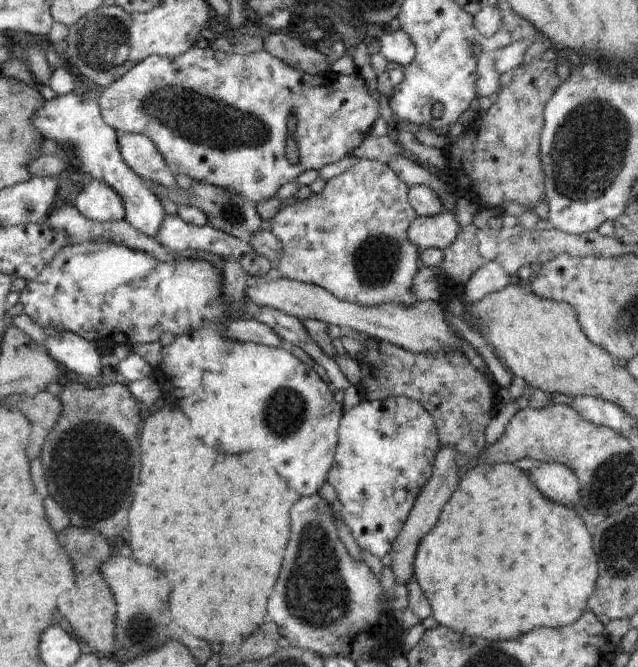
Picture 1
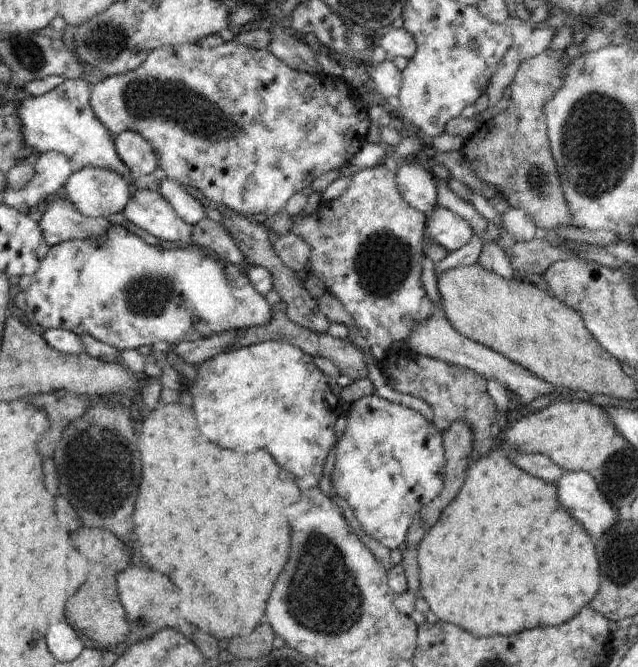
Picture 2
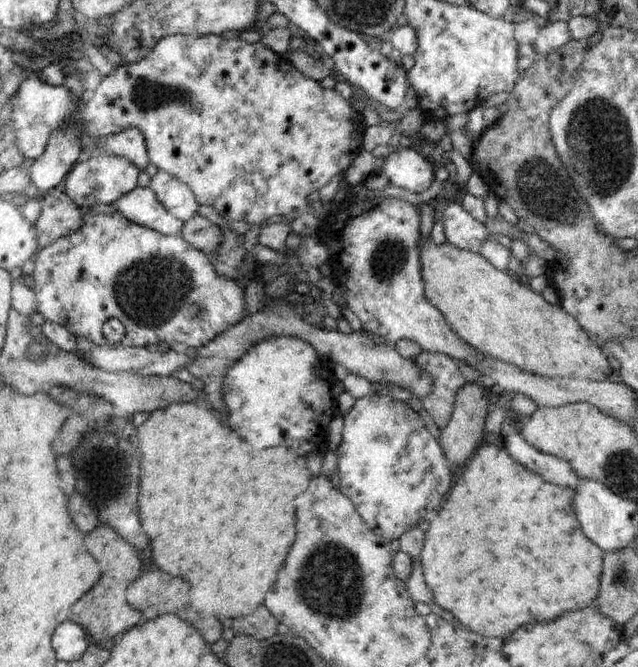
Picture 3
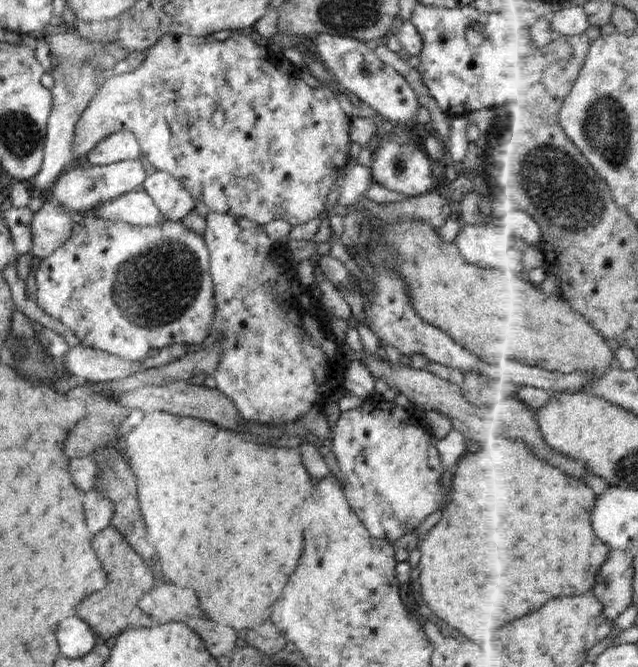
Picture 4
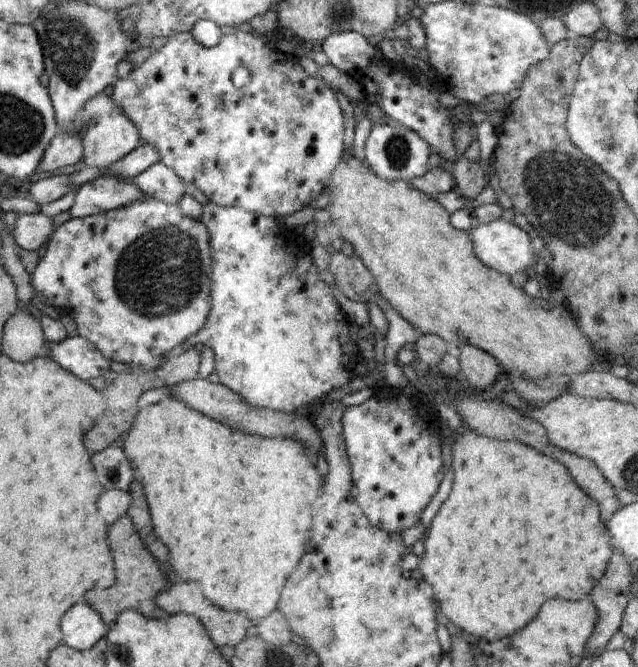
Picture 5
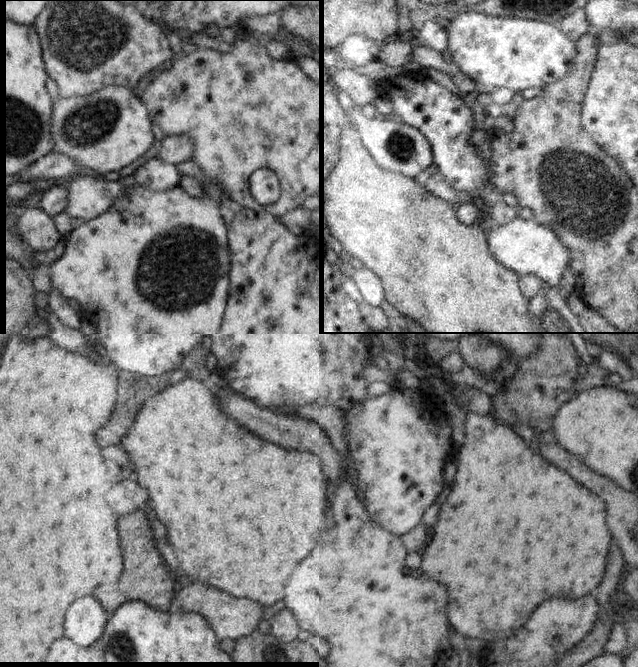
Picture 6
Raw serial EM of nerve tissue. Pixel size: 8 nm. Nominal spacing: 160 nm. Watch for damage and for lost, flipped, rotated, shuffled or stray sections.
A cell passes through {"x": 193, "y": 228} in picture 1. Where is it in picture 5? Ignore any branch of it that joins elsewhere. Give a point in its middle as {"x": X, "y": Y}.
{"x": 104, "y": 194}

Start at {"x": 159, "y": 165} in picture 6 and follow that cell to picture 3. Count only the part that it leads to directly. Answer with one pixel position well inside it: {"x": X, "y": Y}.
{"x": 179, "y": 199}

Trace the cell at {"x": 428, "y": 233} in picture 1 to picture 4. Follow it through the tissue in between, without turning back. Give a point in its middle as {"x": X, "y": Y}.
{"x": 492, "y": 246}

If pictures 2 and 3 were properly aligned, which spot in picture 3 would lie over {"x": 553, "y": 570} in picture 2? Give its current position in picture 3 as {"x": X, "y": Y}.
{"x": 555, "y": 572}

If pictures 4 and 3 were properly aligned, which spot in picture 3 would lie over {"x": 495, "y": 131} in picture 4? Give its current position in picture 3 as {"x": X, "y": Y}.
{"x": 492, "y": 128}

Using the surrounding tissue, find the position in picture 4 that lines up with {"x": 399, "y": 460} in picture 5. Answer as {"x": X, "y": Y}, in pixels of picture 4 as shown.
{"x": 399, "y": 465}

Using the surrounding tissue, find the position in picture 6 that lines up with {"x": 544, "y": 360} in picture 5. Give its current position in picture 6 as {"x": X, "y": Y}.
{"x": 547, "y": 362}

